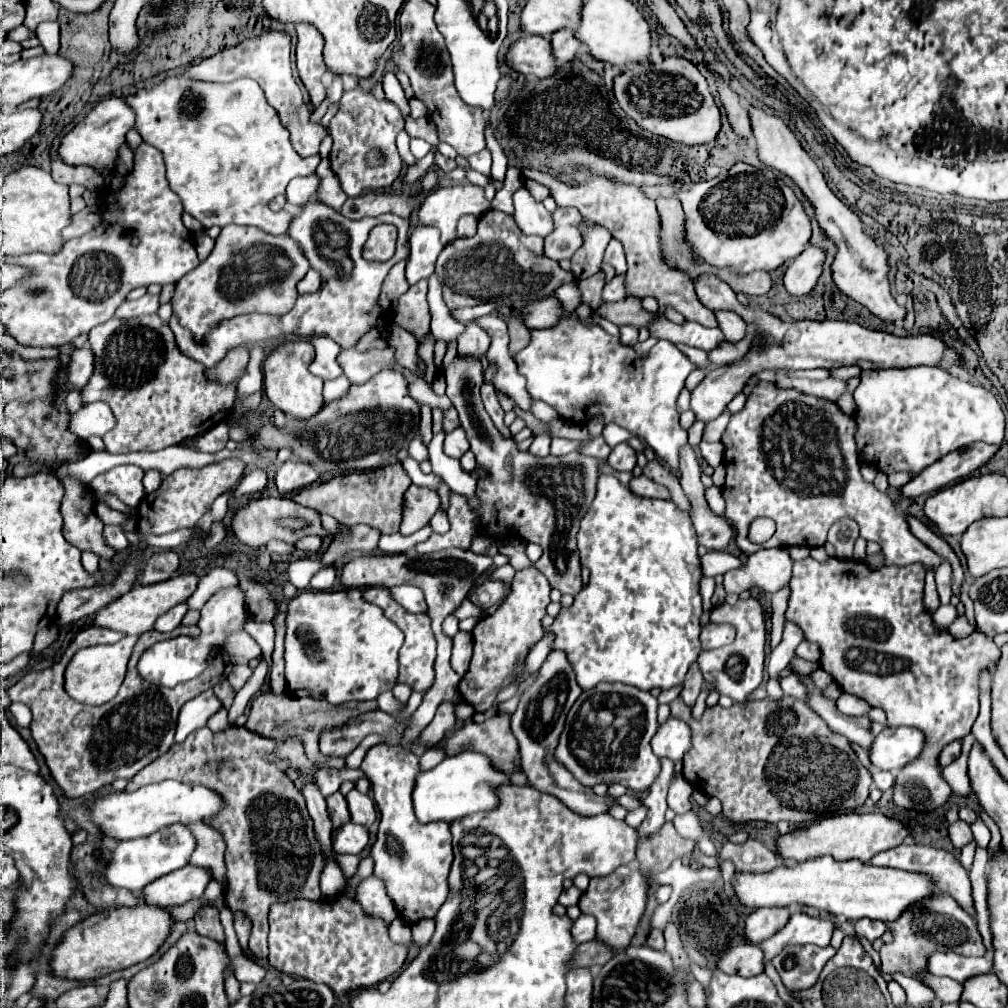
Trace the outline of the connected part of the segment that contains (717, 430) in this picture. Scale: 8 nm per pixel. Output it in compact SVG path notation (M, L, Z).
M724 412L716 420L708 422L706 430L704 430L704 440L706 442L720 442L722 434L724 434L724 430L728 426L728 420L730 420L730 412Z

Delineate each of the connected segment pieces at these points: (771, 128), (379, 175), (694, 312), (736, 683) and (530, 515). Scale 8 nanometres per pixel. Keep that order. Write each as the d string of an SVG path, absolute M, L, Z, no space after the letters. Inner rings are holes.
M750 108L750 120L752 120L752 132L754 132L754 138L758 144L760 160L766 166L776 168L778 172L788 176L802 190L802 194L814 208L820 230L824 232L824 236L828 240L834 242L836 256L834 256L834 262L830 268L832 268L832 280L834 280L838 292L842 292L848 298L852 298L854 302L862 304L874 316L878 316L886 322L902 322L906 308L898 306L890 292L890 282L888 282L890 266L888 266L888 254L884 252L884 248L872 236L868 236L864 232L862 220L834 196L834 192L826 186L826 180L824 180L820 168L816 166L816 162L808 156L808 152L800 146L794 132L778 116L768 114L762 108Z
M360 88L344 92L340 98L340 108L336 116L330 120L330 134L334 138L334 146L330 152L330 164L334 174L340 180L342 190L348 196L360 196L368 190L388 188L392 186L400 174L402 174L402 158L396 150L396 136L404 128L404 120L400 116L400 110L384 100L376 100L370 92L364 92ZM370 150L378 150L382 154L380 166L368 166L366 156Z
M525 168L523 171L527 178L537 177L538 182L546 184L552 190L552 198L556 200L558 206L572 206L576 208L586 220L598 222L606 226L616 240L622 242L626 260L628 260L628 272L626 272L626 298L646 298L652 296L658 300L658 314L664 316L664 310L672 306L676 312L686 316L686 320L694 320L702 326L716 328L716 314L708 310L706 306L700 304L694 286L690 278L670 266L664 264L660 256L660 222L658 222L658 212L656 204L652 198L648 198L640 188L636 186L624 186L624 184L614 184L610 180L588 180L588 184L582 186L572 186L562 182L560 178L551 171L540 172Z
M756 598L750 600L738 600L736 606L720 604L712 610L710 616L712 622L728 622L736 628L736 640L730 646L718 648L718 650L704 650L698 656L698 666L706 682L714 684L714 690L718 694L730 696L736 704L746 704L750 700L750 694L760 686L764 676L764 646L766 646L766 626L764 626L764 614L762 606Z
M456 354L456 358L452 360L450 366L446 366L442 370L444 378L446 378L446 396L452 400L454 408L458 410L460 416L460 426L464 428L468 442L470 442L470 450L476 456L478 466L482 466L486 470L486 476L478 478L478 486L476 486L476 496L480 500L478 508L470 508L466 496L458 496L454 492L450 492L450 503L448 508L448 518L452 528L446 534L430 534L428 540L420 542L414 546L414 550L418 554L430 554L430 552L438 552L444 548L470 548L474 536L478 536L478 532L484 534L484 530L488 532L488 536L504 536L504 528L508 528L508 532L512 536L518 536L526 542L534 542L538 546L542 546L542 556L540 560L534 564L550 582L552 588L558 588L562 594L578 594L582 588L582 578L580 578L580 560L578 560L578 548L576 548L576 534L580 528L580 520L584 518L584 514L588 512L594 496L596 496L596 480L598 480L598 464L602 460L596 458L588 458L582 456L578 452L566 454L566 456L546 456L546 458L538 458L530 452L522 452L518 450L518 444L512 438L504 438L500 434L500 430L494 426L494 422L490 420L488 412L484 410L482 398L480 398L480 386L482 386L482 360L474 354Z

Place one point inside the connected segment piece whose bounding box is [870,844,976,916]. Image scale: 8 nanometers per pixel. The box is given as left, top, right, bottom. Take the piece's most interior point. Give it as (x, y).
(942, 867)

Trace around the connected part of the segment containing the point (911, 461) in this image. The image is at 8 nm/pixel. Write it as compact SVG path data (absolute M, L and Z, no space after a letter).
M936 366L912 368L872 368L862 370L862 382L854 392L856 402L856 444L862 462L880 468L884 474L892 472L920 472L948 452L962 450L974 442L1000 444L1004 438L1004 412L996 396L976 384L954 378Z

